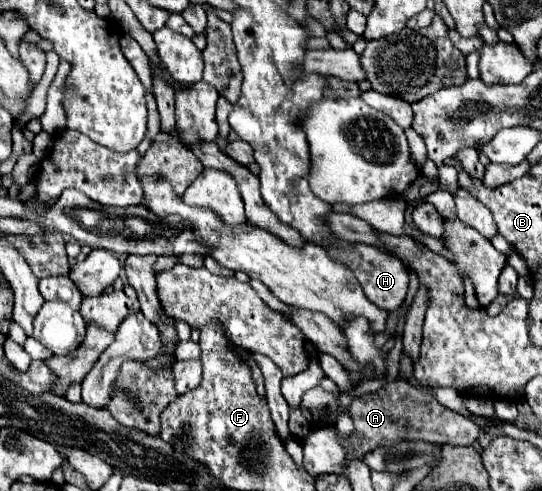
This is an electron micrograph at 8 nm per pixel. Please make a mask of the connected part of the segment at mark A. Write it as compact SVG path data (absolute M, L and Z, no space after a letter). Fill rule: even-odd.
M395 380L385 384L383 388L363 394L351 402L347 408L355 422L353 434L359 438L359 448L351 448L347 460L357 458L363 460L363 456L383 444L389 442L399 442L399 440L425 440L425 442L435 442L435 444L451 444L451 446L471 446L481 428L471 422L469 418L451 412L449 408L441 406L431 394L413 388L405 380Z

